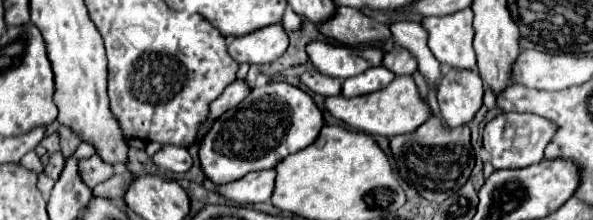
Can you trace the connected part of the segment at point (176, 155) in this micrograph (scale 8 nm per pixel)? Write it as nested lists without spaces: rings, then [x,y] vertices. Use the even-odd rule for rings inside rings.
[[[164,145],[152,159],[162,169],[168,169],[168,171],[174,171],[174,173],[186,173],[194,163],[188,149],[172,147],[172,145]]]

